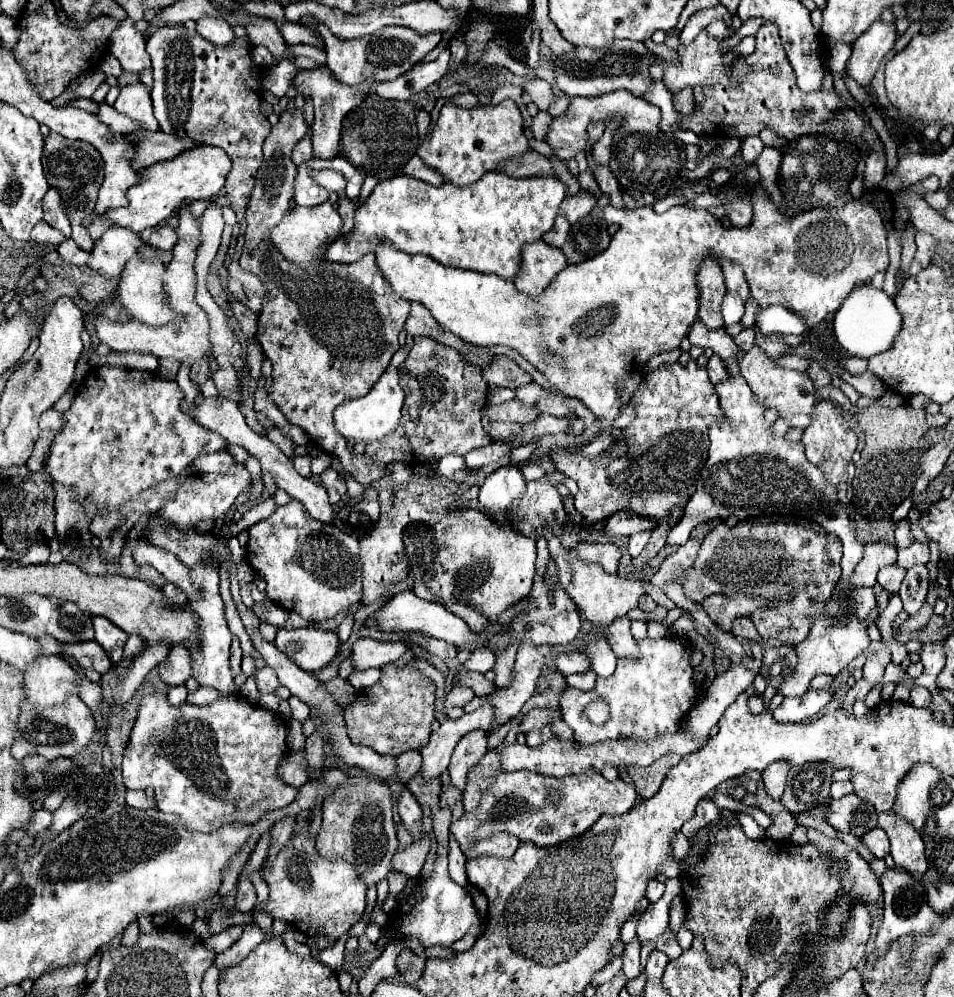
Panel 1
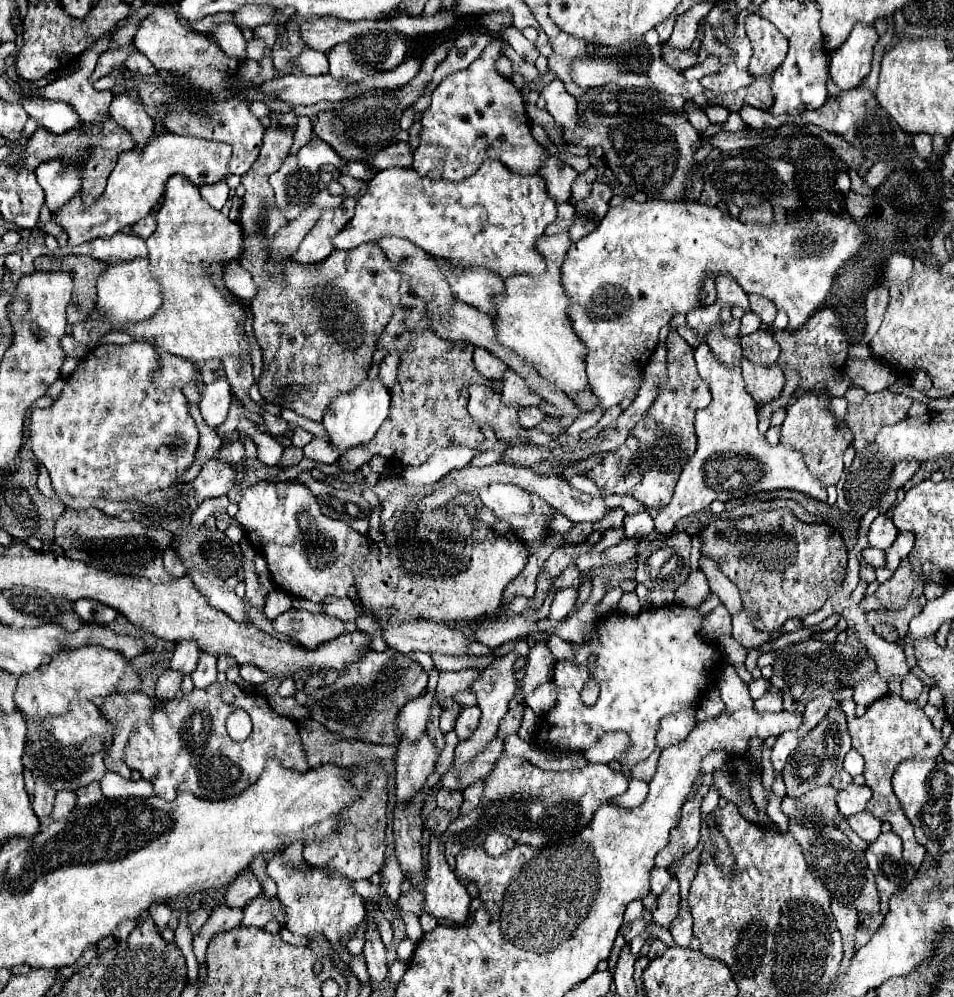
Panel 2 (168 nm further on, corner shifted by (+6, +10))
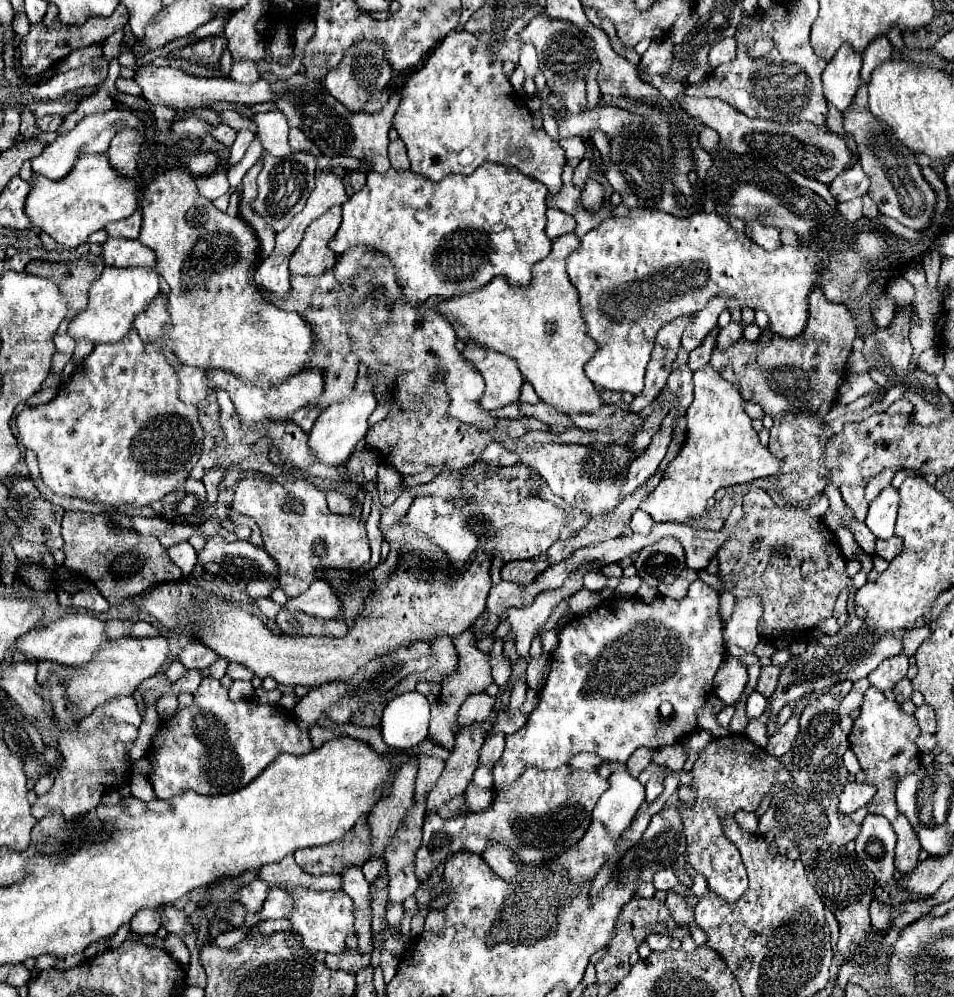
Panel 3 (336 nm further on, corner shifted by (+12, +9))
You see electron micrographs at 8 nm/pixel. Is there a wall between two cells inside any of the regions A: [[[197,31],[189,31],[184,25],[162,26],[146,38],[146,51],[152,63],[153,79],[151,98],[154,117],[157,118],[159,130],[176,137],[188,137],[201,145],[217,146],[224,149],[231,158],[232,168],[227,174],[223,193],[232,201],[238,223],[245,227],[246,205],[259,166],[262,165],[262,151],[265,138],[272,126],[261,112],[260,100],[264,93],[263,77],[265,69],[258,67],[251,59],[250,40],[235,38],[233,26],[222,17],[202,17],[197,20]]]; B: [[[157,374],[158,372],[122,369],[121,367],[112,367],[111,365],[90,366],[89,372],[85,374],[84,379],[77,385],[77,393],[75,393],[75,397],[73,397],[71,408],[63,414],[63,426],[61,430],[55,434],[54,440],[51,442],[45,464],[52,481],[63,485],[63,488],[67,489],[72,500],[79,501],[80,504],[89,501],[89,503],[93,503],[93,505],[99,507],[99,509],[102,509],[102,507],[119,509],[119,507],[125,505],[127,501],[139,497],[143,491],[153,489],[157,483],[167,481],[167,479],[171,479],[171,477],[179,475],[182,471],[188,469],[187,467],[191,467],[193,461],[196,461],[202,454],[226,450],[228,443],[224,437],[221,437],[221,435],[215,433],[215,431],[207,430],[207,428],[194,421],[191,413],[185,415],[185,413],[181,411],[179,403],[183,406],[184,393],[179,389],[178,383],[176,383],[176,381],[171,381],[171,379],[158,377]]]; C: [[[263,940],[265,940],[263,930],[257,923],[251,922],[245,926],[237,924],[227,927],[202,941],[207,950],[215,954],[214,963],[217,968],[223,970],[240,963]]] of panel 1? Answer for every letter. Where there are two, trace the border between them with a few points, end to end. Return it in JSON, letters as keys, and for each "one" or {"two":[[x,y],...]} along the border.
{"A":{"two":[[196,32],[210,42],[220,45],[228,45],[236,38]]},"B":"one","C":{"two":[[244,926],[238,939],[216,956]]}}

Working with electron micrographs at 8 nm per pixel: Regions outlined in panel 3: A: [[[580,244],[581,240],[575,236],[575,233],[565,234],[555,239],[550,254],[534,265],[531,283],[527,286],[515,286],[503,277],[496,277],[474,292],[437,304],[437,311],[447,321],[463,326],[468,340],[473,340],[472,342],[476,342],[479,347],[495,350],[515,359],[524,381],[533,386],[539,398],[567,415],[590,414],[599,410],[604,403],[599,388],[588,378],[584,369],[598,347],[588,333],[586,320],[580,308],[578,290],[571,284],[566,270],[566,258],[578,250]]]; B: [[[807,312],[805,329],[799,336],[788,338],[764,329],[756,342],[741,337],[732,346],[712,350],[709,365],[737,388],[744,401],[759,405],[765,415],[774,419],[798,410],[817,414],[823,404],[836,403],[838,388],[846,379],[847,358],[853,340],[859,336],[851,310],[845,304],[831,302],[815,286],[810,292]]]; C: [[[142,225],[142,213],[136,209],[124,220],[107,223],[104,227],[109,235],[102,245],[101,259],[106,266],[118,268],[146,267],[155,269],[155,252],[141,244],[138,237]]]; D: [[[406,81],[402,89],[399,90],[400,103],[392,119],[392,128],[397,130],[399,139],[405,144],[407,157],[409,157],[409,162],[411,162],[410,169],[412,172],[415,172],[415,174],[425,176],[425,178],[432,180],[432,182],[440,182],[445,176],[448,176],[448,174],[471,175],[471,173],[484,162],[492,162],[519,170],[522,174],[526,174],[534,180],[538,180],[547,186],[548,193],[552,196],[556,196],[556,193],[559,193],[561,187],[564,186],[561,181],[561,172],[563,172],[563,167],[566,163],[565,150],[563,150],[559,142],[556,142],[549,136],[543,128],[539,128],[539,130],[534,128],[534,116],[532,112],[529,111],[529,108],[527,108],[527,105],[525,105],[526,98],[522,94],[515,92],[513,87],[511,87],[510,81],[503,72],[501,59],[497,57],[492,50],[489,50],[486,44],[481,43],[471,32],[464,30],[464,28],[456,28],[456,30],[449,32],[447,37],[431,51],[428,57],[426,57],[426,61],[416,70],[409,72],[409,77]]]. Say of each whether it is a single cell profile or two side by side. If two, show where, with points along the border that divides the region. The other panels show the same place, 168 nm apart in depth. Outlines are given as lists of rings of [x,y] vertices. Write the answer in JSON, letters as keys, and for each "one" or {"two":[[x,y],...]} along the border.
{"A":"one","B":"one","C":{"two":[[109,237],[123,237],[137,239]]},"D":"one"}

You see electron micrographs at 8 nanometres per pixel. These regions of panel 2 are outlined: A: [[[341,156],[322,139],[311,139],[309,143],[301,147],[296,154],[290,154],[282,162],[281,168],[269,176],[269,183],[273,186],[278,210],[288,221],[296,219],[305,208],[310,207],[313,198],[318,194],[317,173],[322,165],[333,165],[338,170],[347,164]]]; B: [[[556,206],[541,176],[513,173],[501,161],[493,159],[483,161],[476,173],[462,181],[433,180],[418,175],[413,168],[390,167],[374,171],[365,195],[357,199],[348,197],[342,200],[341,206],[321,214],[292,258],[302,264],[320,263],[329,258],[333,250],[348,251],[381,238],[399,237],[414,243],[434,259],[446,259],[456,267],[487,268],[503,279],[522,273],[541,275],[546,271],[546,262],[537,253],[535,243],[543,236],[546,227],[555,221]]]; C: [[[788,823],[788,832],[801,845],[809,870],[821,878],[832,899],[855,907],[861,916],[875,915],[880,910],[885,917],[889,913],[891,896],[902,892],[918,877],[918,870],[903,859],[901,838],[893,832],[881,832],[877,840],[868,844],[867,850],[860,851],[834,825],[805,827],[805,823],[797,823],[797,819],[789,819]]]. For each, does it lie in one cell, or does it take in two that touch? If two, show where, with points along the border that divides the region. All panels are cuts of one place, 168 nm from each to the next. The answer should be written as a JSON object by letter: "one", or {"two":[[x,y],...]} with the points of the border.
{"A":"one","B":{"two":[[357,199],[352,216],[331,239],[334,249]]},"C":{"two":[[864,851],[863,855],[866,865],[875,879],[879,896],[878,907],[880,909]]}}

